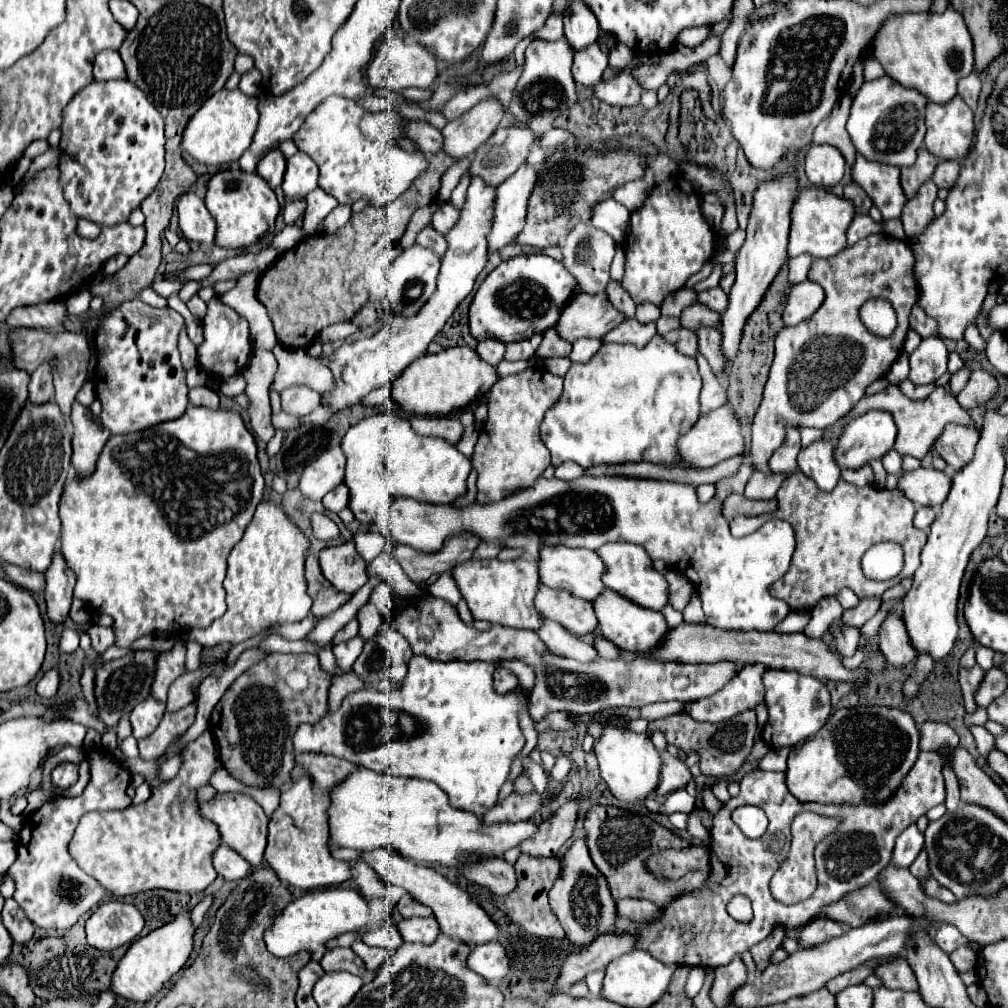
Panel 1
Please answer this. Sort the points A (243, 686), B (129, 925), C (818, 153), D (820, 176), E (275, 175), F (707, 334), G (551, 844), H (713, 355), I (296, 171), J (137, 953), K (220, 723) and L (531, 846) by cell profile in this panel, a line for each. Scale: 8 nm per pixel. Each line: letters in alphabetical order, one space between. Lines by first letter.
A K
B
C D
E
F H
G L
I
J

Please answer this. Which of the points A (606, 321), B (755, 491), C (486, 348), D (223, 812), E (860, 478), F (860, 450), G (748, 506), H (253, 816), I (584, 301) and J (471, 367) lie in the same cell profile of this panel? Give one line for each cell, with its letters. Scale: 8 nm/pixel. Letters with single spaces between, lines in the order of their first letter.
A I
B
C
D H
E
F
G
J

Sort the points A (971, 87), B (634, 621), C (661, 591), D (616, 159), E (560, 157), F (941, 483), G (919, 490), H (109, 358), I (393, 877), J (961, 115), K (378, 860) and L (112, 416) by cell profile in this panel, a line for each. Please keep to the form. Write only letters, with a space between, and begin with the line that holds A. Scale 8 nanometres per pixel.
A
B
C
D E
F G
H L
I K
J

